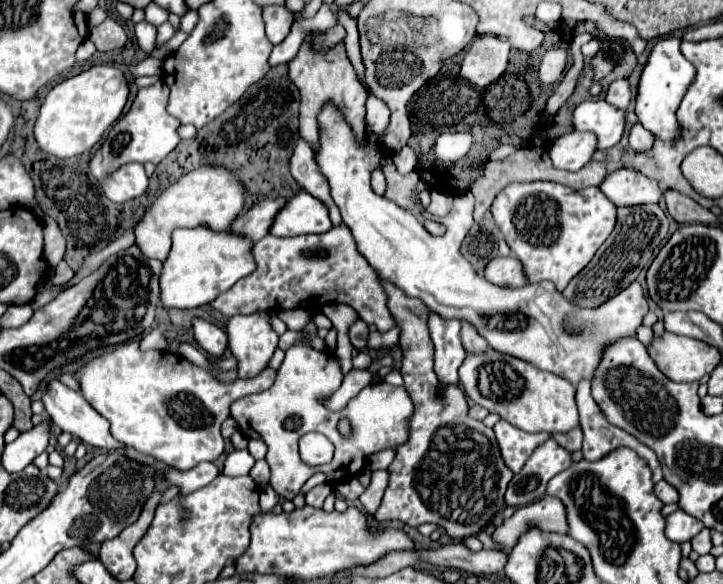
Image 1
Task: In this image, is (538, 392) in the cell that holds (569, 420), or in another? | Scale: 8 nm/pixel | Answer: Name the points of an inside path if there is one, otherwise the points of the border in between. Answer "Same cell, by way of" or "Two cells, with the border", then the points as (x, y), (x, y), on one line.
Same cell, by way of (551, 408)

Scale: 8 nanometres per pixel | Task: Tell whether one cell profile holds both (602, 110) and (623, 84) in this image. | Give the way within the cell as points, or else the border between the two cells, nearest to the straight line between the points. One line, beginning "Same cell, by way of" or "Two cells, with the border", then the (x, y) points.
Two cells, with the border (603, 96), (606, 101), (610, 102), (610, 105), (614, 105), (614, 107), (617, 107), (618, 109), (625, 110)

